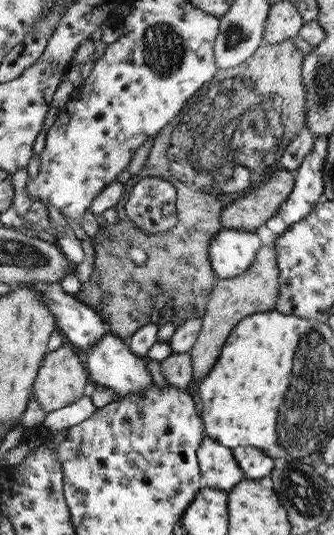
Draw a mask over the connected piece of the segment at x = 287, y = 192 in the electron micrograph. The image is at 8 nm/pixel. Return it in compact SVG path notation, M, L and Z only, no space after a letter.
M282 169L258 189L228 204L221 213L224 229L264 231L267 221L284 206L295 187L294 172Z

